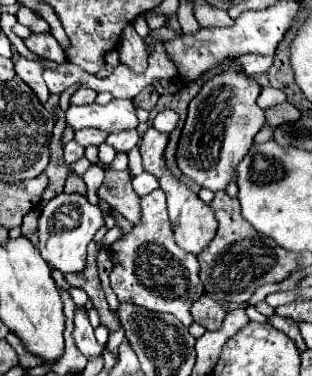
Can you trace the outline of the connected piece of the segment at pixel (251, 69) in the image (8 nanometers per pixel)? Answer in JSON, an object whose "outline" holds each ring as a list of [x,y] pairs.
{"outline":[[[243,55],[237,59],[237,65],[241,67],[243,73],[247,73],[249,77],[251,75],[257,75],[257,73],[265,73],[273,63],[273,57],[267,57],[267,55]]]}

